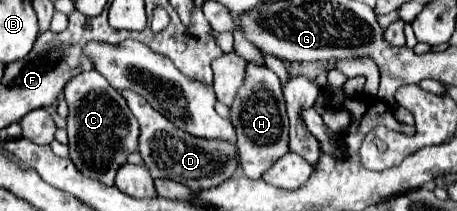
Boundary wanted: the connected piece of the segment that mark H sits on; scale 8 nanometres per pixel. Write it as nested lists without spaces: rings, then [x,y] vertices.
[[[248,63],[246,83],[238,91],[232,107],[230,107],[230,121],[236,129],[238,137],[238,153],[240,165],[248,179],[262,179],[264,171],[276,163],[276,159],[284,157],[288,149],[288,115],[284,105],[284,95],[280,89],[280,81],[274,71],[268,67],[256,67]]]

